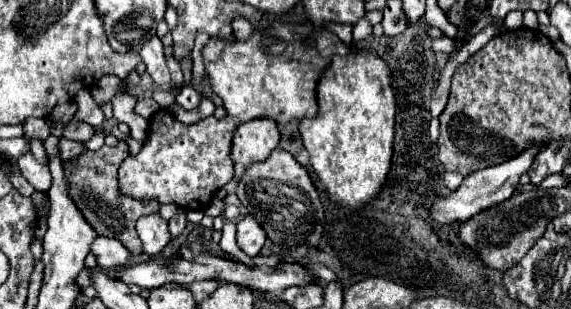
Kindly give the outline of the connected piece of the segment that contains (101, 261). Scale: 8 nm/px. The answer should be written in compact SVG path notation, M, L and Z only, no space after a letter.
M97 236L97 240L91 244L91 252L95 254L97 264L103 270L121 268L129 260L129 254L125 254L125 248L121 248L121 242L105 236Z

